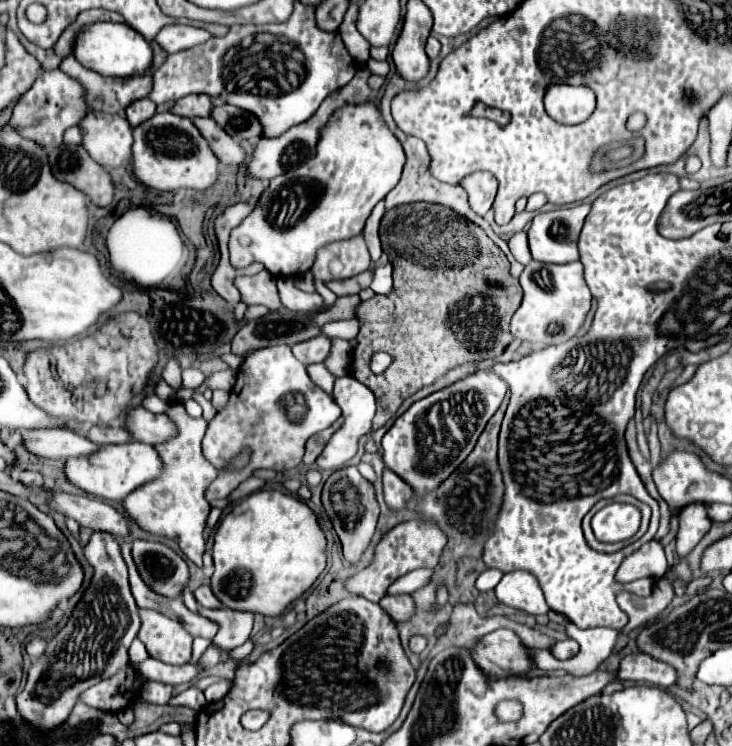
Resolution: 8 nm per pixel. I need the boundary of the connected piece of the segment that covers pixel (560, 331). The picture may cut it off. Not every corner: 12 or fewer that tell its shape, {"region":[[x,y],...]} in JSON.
{"region":[[532,260],[516,340],[558,344],[592,306],[582,262]]}

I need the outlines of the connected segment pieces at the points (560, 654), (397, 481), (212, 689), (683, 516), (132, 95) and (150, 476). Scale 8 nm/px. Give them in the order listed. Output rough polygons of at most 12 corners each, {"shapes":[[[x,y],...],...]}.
{"shapes":[[[562,640],[550,648],[558,660],[568,660],[580,650],[576,640]],[[384,468],[384,498],[390,508],[404,508],[412,488]],[[220,680],[204,690],[208,702],[228,694],[228,682]],[[704,506],[680,510],[678,556],[686,556],[706,534]],[[74,56],[60,70],[82,82],[90,112],[118,114],[146,98],[151,75],[104,77]],[[106,444],[68,458],[82,492],[122,500],[162,472],[148,444]]]}

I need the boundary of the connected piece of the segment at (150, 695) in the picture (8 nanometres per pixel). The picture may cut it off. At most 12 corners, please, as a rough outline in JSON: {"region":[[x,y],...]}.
{"region":[[146,682],[140,696],[152,704],[166,704],[172,686]]}

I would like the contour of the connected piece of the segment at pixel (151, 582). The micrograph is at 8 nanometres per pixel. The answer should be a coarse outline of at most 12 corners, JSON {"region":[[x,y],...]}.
{"region":[[134,540],[132,556],[150,590],[180,598],[186,562],[160,542]]}

